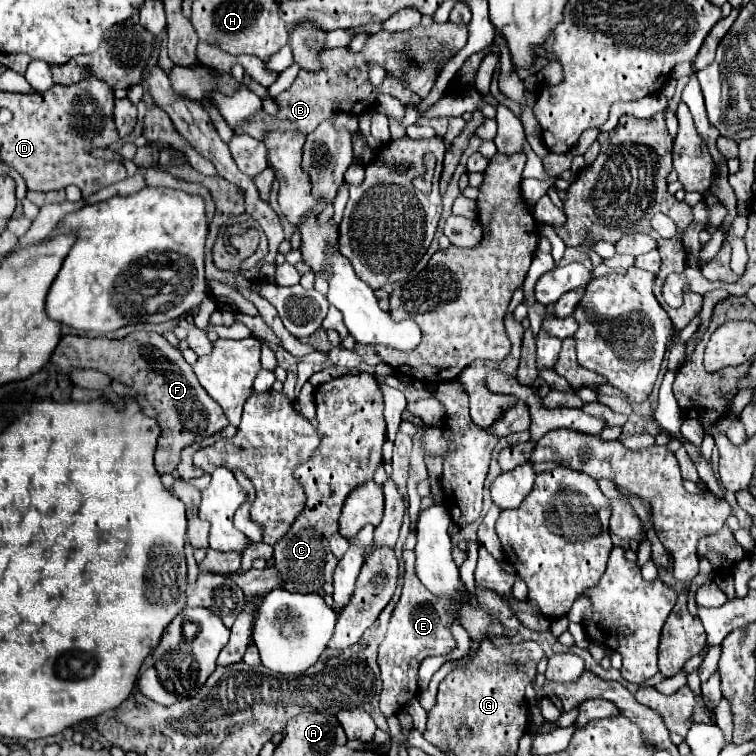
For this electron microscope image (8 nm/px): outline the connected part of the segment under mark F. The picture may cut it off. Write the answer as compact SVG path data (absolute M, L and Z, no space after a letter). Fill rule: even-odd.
M134 331L124 339L116 339L116 351L110 351L108 345L110 341L106 339L64 335L50 361L56 371L66 377L70 377L72 369L96 369L106 373L110 379L120 381L150 401L150 405L156 409L156 419L160 425L160 437L154 453L154 465L160 475L172 473L176 469L180 451L186 445L228 427L228 419L224 417L222 407L218 407L218 403L206 395L192 367L182 359L182 353L160 333Z

